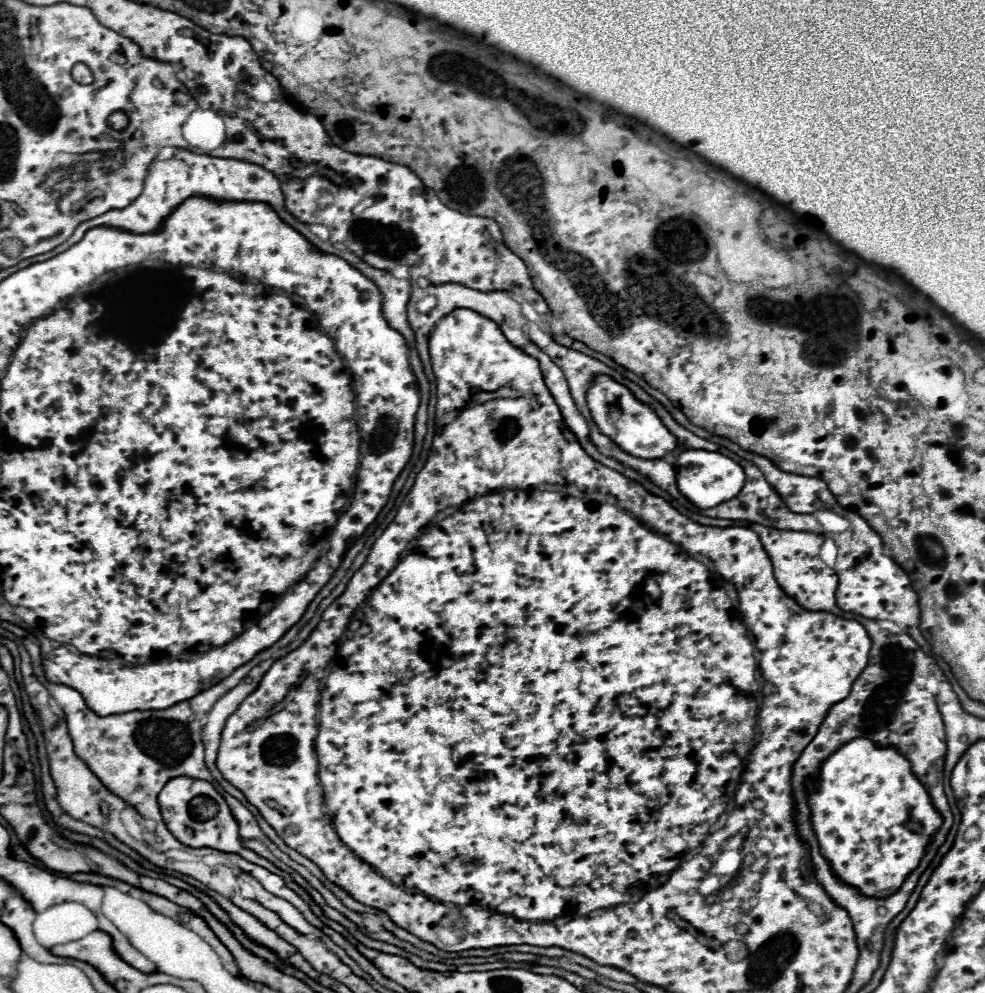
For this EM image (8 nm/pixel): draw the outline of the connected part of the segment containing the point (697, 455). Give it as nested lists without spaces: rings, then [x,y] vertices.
[[[684,450],[674,458],[674,470],[676,470],[676,482],[678,490],[698,508],[712,508],[718,506],[730,498],[734,498],[746,480],[746,474],[740,464],[736,464],[732,458],[720,454],[720,452],[708,452],[708,450]]]

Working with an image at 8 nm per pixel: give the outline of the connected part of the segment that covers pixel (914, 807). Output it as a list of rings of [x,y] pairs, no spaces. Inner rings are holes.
[[[866,738],[844,744],[822,764],[818,782],[810,784],[810,806],[812,826],[824,858],[830,860],[834,872],[846,884],[854,884],[860,892],[866,892],[866,896],[888,896],[896,892],[902,880],[918,866],[926,844],[942,824],[926,788],[912,774],[910,762],[894,748],[878,748]]]

